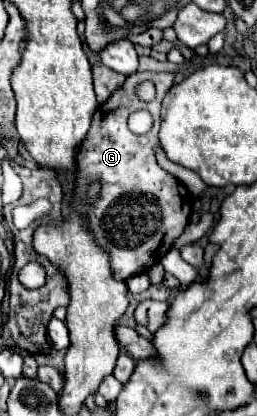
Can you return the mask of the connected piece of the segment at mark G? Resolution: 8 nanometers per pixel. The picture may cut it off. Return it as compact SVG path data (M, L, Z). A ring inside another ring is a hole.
M133 73L125 79L125 83L113 91L113 95L101 103L93 115L93 123L87 135L87 141L83 141L83 151L79 151L79 169L83 169L83 175L87 177L99 177L103 181L103 197L99 197L99 205L95 205L95 213L91 213L91 229L95 229L95 237L99 237L101 245L107 245L111 253L111 269L115 269L115 277L121 281L143 273L157 265L161 257L173 247L173 241L183 233L185 225L189 223L191 217L191 205L193 205L193 195L187 191L187 187L175 179L171 173L167 173L155 157L155 147L159 145L159 111L161 111L161 101L169 87L175 83L175 73ZM151 79L157 87L157 97L151 103L143 103L135 97L133 89L139 81ZM147 109L153 115L153 127L145 135L135 135L127 127L127 117L133 111Z

